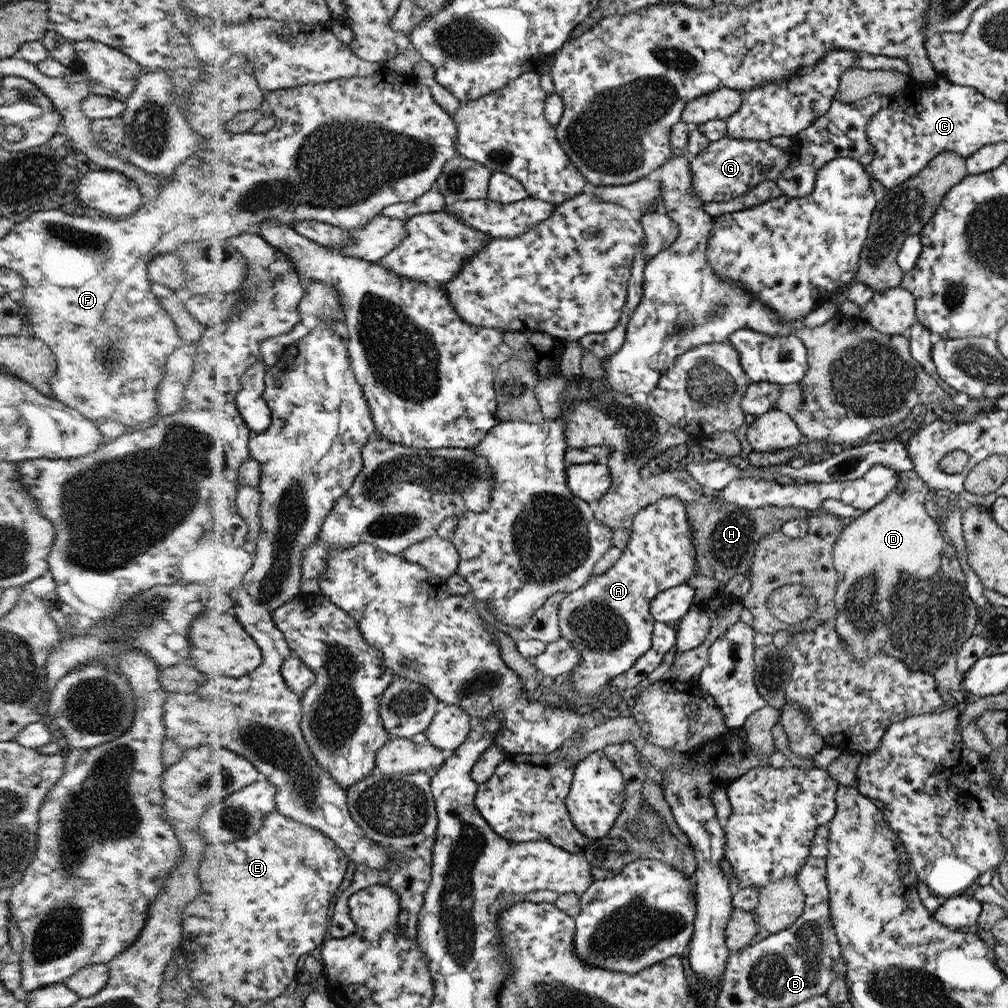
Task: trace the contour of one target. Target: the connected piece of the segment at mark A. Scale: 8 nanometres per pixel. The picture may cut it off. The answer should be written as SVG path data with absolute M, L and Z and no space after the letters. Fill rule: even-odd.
M665 496L660 500L656 500L654 504L646 506L646 508L641 508L641 511L634 517L631 530L631 537L628 544L625 546L623 553L618 559L618 561L602 576L592 576L591 579L574 592L567 593L567 598L563 600L561 606L559 607L559 624L561 626L562 638L567 638L570 644L574 645L578 651L580 651L581 657L579 658L579 663L573 668L574 674L569 682L572 686L580 692L580 694L588 694L588 696L600 696L600 693L609 682L616 678L618 675L624 674L626 671L630 670L635 662L646 652L654 642L654 617L650 614L650 602L659 595L662 591L666 591L669 588L686 583L690 576L696 576L696 563L695 563L695 551L692 546L692 535L690 523L688 523L688 517L686 516L686 509L684 507L684 502L681 498L677 496Z

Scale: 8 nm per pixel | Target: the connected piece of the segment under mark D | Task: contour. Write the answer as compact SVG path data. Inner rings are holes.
M914 469L899 473L898 482L885 499L877 502L861 515L858 514L855 518L845 521L844 528L834 543L833 565L838 574L838 585L835 594L835 607L838 608L838 614L835 616L835 629L843 642L845 642L849 654L858 662L872 658L879 652L885 652L888 656L902 660L914 672L924 672L935 676L935 680L938 681L938 685L942 690L963 690L964 694L968 696L968 692L965 692L965 689L962 688L963 675L959 673L958 669L958 652L959 648L971 638L974 626L977 626L976 618L979 618L979 616L976 616L977 606L966 590L966 580L964 580L966 576L964 576L964 572L960 568L961 562L956 557L956 549L954 549L950 541L944 542L942 532L938 530L936 522L932 522L932 518L924 510L924 500L928 496L927 484L924 484L923 479Z

